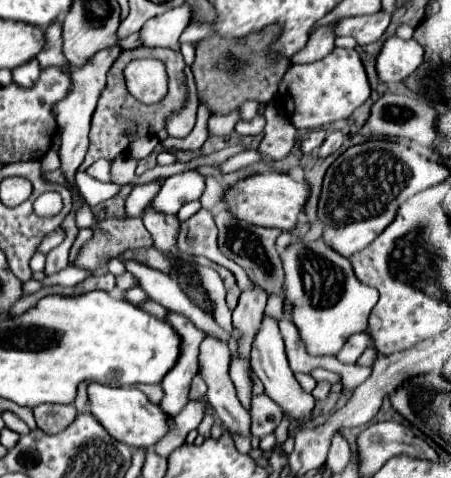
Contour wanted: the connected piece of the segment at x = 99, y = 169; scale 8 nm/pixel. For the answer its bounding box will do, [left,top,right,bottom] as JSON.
[86,159,111,182]

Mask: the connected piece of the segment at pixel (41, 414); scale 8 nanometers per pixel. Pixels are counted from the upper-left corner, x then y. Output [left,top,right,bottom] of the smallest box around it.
[33,404,77,434]

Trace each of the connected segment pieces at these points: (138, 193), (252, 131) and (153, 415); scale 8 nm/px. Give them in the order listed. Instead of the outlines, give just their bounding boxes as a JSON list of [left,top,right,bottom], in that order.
[[125,182,161,218],[235,116,266,136],[87,382,169,448]]

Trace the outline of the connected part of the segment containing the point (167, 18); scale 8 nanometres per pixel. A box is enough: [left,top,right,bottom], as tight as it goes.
[139,4,189,50]

